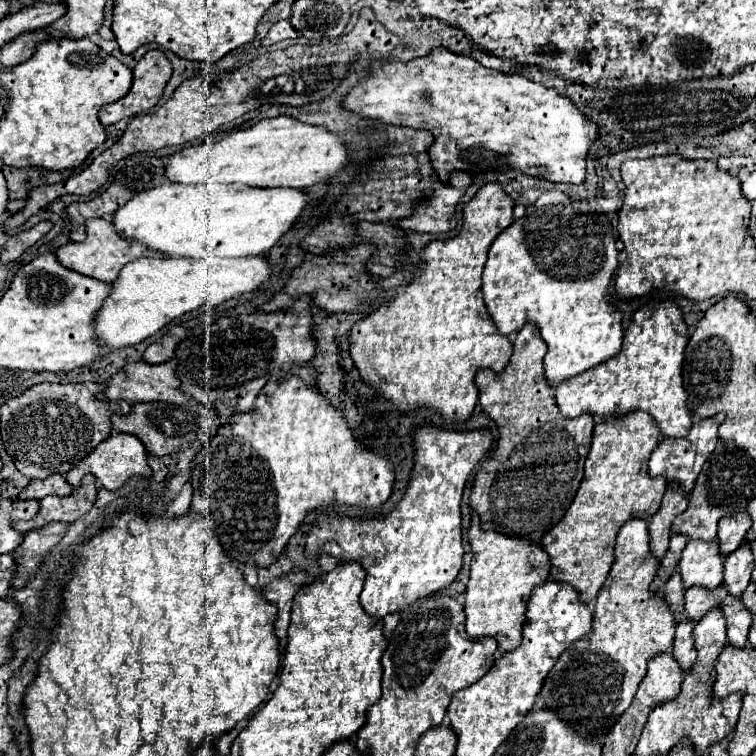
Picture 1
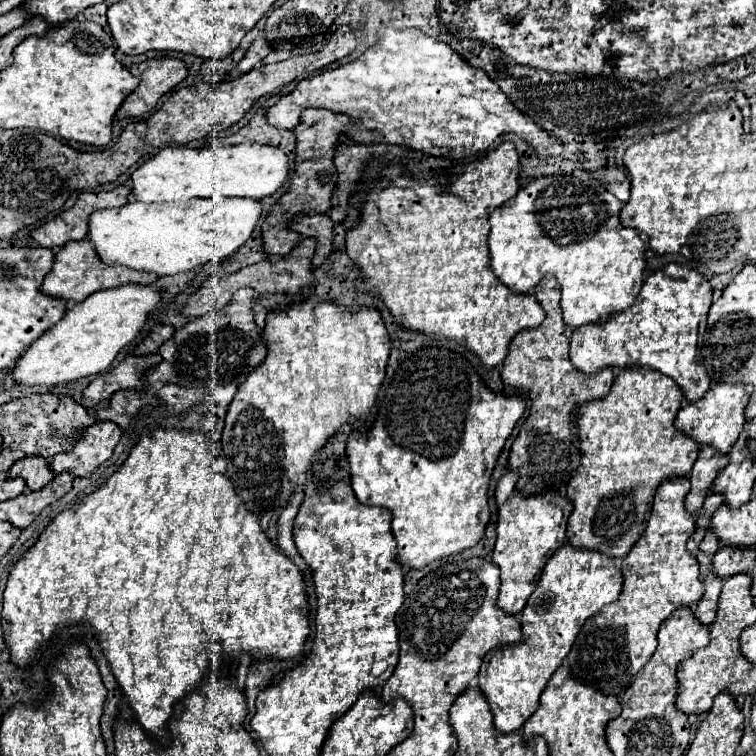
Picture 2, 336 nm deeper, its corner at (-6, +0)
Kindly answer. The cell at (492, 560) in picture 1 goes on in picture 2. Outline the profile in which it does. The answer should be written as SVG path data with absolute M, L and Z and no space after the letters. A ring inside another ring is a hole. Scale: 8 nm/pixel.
M506 472L496 486L498 502L498 522L496 522L496 546L494 546L494 564L502 572L502 586L498 596L498 606L508 614L520 614L526 600L534 592L540 574L548 558L566 544L566 518L570 516L570 500L560 496L558 490L550 494L532 494L530 498L516 492L518 474Z

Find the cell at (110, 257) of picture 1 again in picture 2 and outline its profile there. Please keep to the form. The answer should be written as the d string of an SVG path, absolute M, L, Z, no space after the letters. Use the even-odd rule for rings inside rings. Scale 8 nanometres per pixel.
M80 240L80 242L70 242L62 250L56 252L54 266L46 274L40 290L42 290L42 294L62 298L66 302L70 302L70 300L82 302L86 296L90 296L98 290L108 290L108 288L116 288L116 286L124 286L124 284L154 284L156 278L158 278L156 274L134 272L126 266L106 266L98 258L94 246L88 240Z

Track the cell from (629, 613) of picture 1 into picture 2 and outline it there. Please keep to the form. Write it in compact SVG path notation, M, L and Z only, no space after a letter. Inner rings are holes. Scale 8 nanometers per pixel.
M666 478L662 486L658 488L654 496L652 514L648 520L648 526L642 534L642 538L632 546L628 556L622 560L622 574L624 574L624 586L620 592L620 598L606 608L598 610L592 618L586 620L582 626L570 654L568 654L568 666L576 678L582 678L588 686L596 686L606 694L622 696L626 686L634 680L634 676L640 672L640 668L650 660L650 656L656 650L656 634L660 624L680 606L694 606L704 590L700 580L700 568L698 560L688 552L686 542L696 530L696 518L690 516L684 508L684 498L690 492L690 478Z

